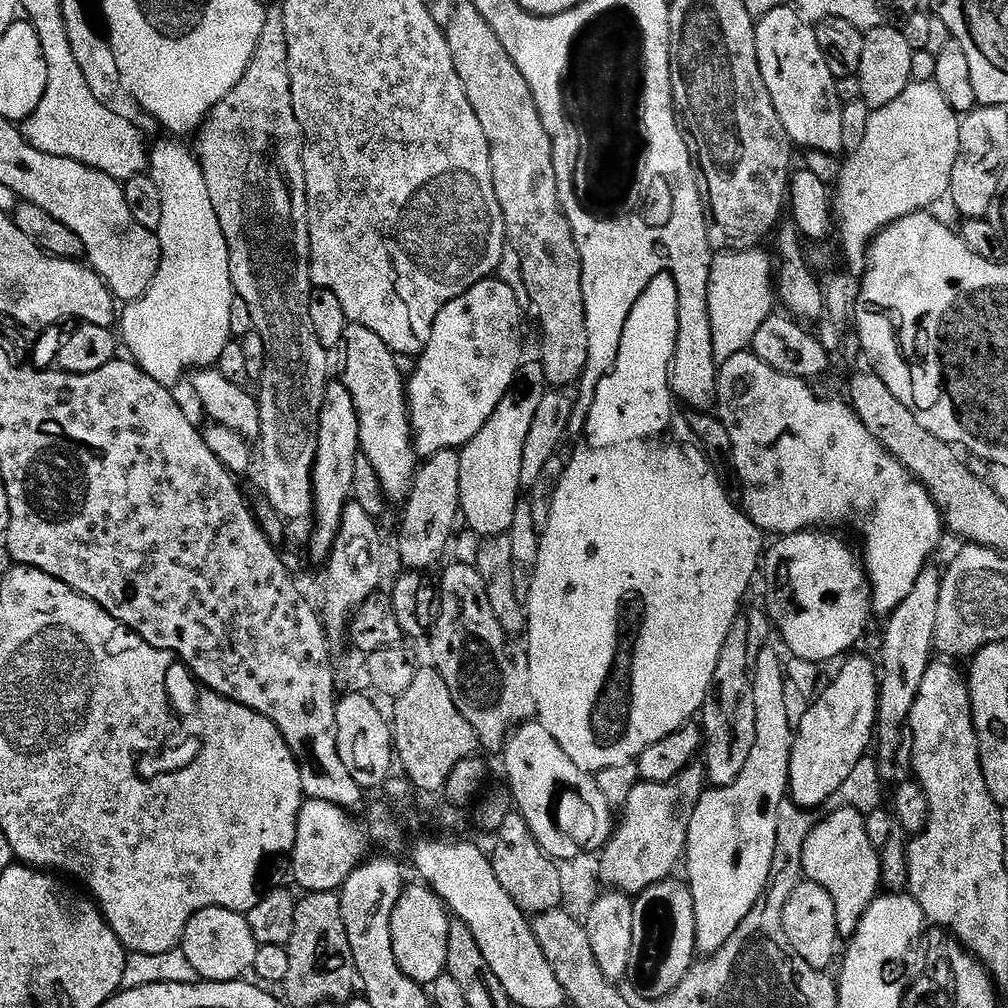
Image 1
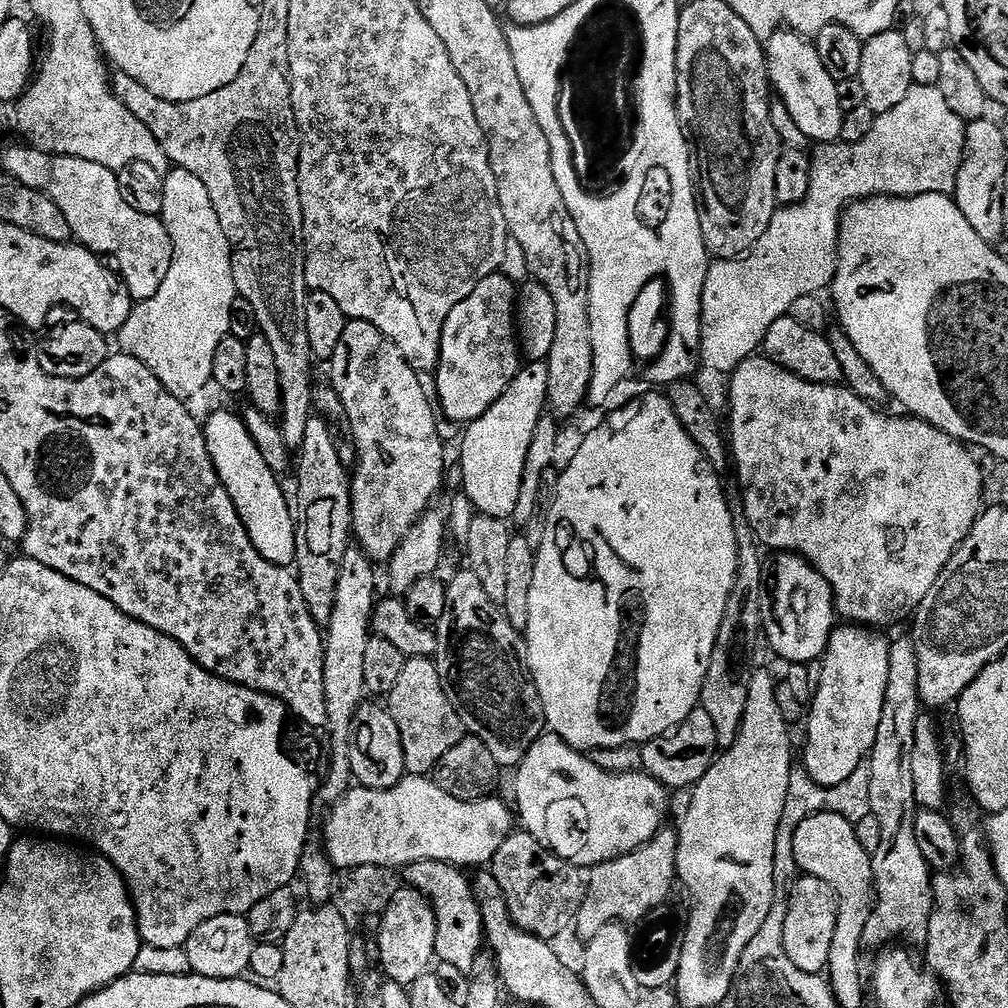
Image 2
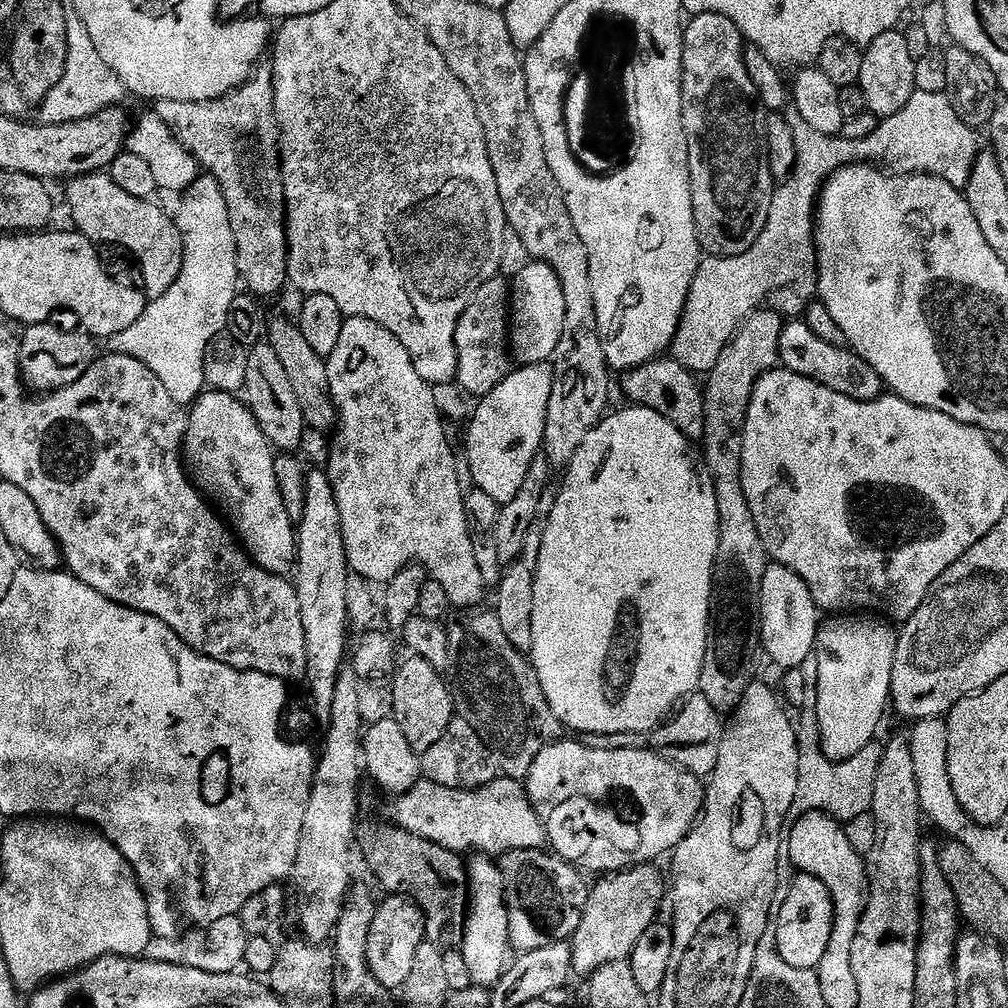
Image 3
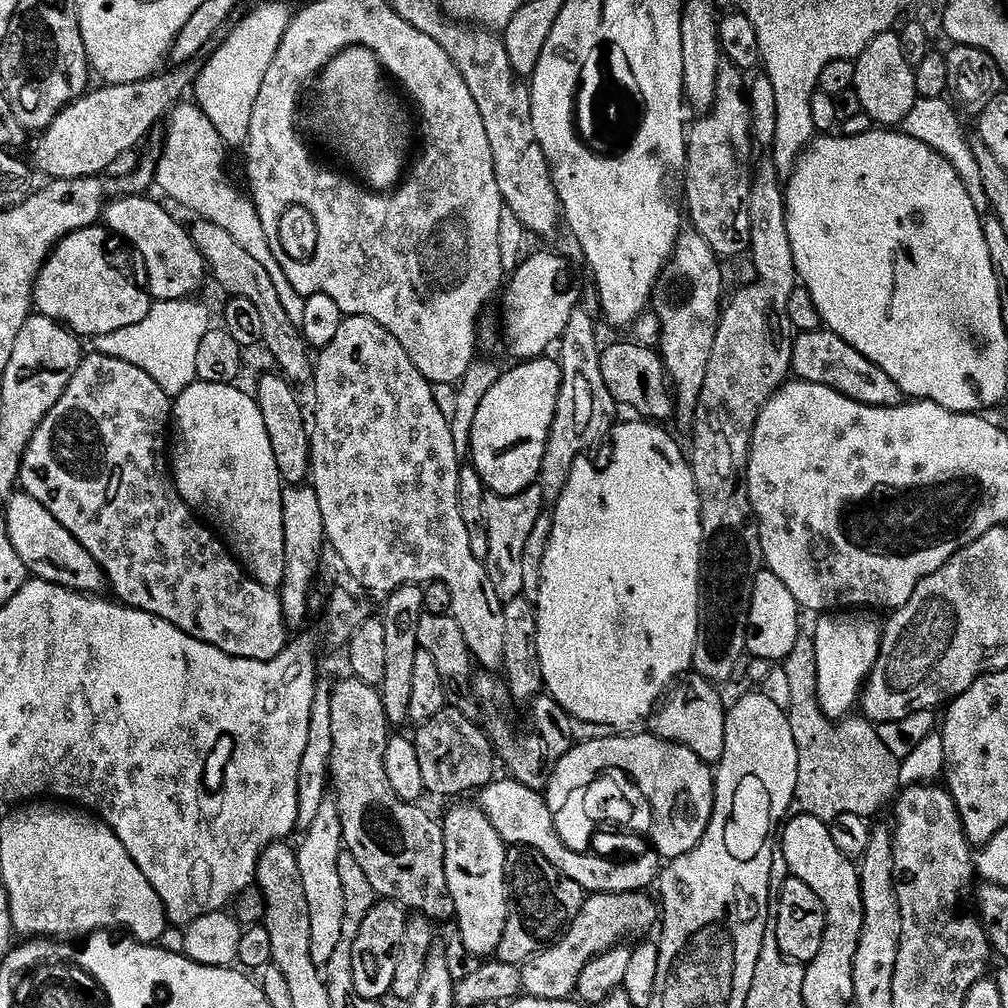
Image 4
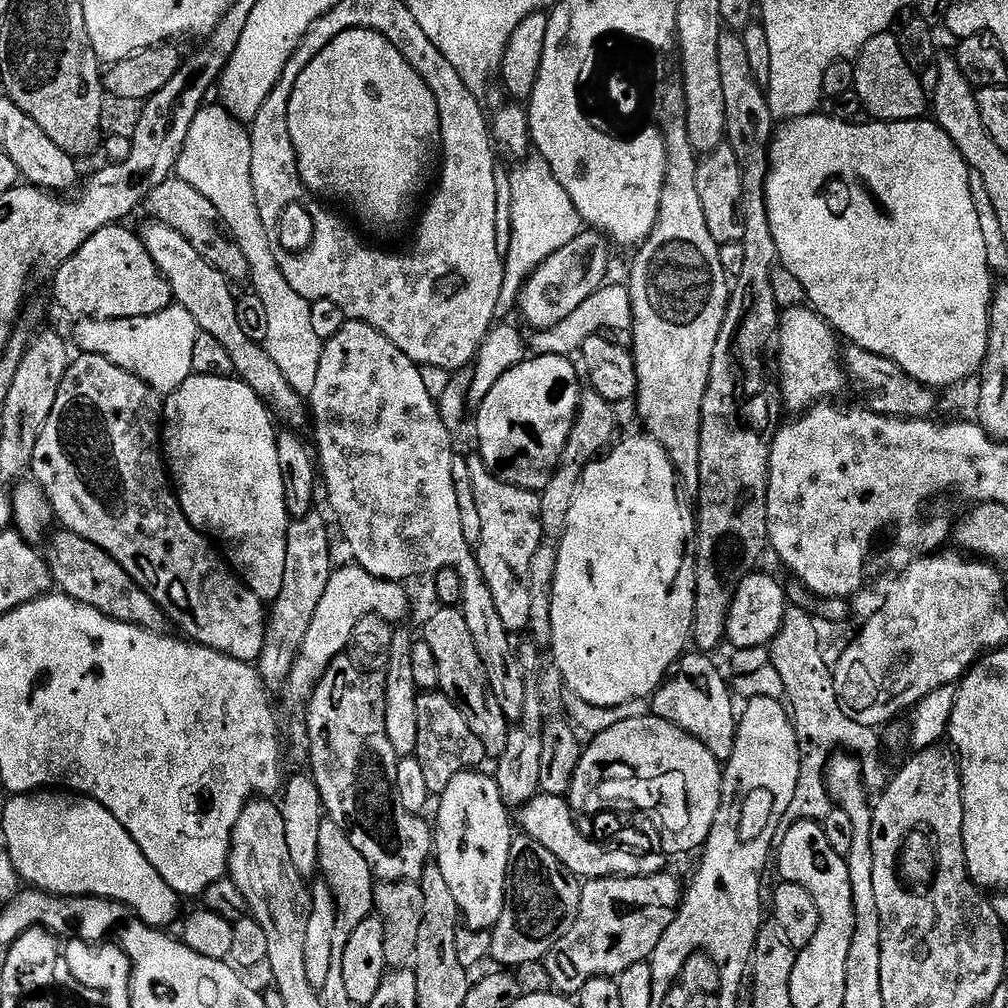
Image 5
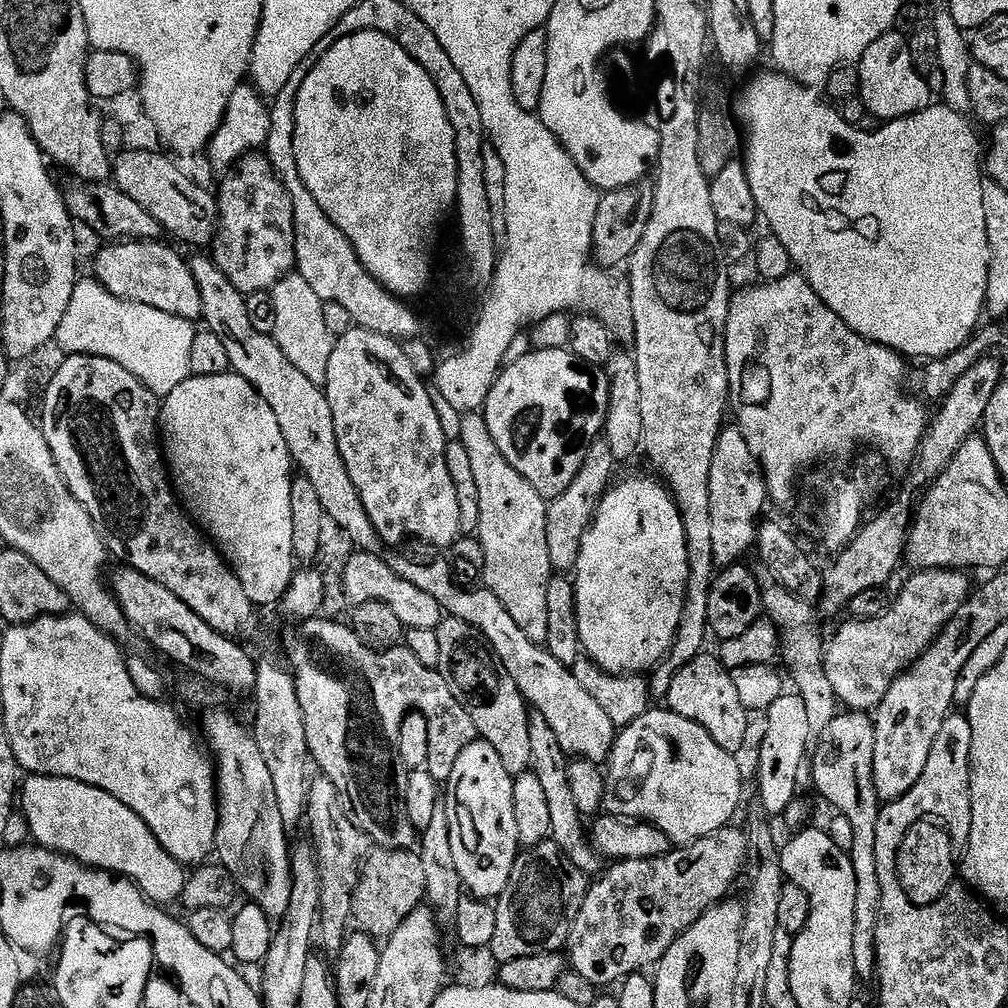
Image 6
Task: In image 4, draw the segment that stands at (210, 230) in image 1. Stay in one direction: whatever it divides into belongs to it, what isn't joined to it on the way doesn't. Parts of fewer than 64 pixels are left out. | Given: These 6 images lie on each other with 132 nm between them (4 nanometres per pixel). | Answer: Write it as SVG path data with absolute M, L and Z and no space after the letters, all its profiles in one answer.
M199 299L161 300L153 303L150 314L134 326L114 330L110 334L95 337L95 351L102 356L118 358L146 370L158 386L170 397L178 397L190 385L197 383L198 346L210 330L208 312L199 304Z

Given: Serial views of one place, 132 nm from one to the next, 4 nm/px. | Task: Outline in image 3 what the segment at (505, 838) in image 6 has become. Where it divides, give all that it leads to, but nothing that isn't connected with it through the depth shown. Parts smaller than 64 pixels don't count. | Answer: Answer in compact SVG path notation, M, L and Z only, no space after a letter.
M476 854L467 861L468 870L468 919L464 922L464 942L462 951L466 958L466 967L470 970L473 985L491 989L500 980L500 975L510 963L510 918L508 917L508 903L504 897L504 875L500 873L499 863L495 859L483 854Z

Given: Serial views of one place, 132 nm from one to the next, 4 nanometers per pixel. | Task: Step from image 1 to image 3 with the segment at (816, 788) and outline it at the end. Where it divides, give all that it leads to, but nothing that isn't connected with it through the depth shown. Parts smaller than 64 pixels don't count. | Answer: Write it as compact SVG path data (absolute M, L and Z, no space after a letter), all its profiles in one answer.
M832 614L819 621L814 649L814 659L818 662L816 717L820 744L830 759L854 758L854 754L858 754L867 744L877 739L880 719L883 718L884 711L889 711L890 708L897 635L897 629L887 619L876 614Z

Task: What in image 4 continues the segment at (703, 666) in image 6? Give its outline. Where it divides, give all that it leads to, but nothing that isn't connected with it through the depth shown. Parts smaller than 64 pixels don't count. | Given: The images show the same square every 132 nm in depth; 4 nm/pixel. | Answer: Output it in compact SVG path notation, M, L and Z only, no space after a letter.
M694 670L689 671L671 685L666 699L648 717L647 731L653 736L670 741L671 744L681 744L686 746L686 750L694 750L694 754L698 754L698 758L702 758L709 766L719 765L722 754L726 750L726 703L724 704L723 698L720 697L720 692L721 689L711 680L700 676Z

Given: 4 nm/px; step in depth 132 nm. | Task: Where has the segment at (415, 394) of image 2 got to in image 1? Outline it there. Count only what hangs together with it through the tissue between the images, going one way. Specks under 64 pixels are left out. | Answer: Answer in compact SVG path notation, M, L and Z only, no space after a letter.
M348 324L344 332L344 376L342 383L354 400L358 412L360 452L378 472L385 496L400 502L412 488L412 479L418 471L418 457L412 447L412 427L408 421L406 376L400 373L397 357L374 334L357 324Z

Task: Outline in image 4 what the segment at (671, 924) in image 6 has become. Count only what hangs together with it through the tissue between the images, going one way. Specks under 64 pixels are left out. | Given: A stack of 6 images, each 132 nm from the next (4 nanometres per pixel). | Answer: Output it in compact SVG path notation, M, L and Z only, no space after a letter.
M643 892L589 895L568 931L549 948L524 961L521 967L523 995L539 1000L569 999L575 993L582 970L586 970L595 956L623 945L627 936L640 936L657 927L658 904L650 897Z

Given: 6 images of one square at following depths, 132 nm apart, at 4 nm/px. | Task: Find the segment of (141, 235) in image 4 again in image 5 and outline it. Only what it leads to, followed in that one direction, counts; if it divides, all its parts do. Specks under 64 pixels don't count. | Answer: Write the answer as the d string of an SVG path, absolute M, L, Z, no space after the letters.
M152 222L152 225L142 232L142 239L150 258L166 278L173 301L179 307L190 310L200 332L218 338L218 342L222 342L222 346L230 350L230 358L236 367L235 375L255 392L260 393L270 405L271 411L288 423L285 425L289 429L300 430L304 424L304 416L306 420L305 397L300 396L286 380L286 374L282 374L274 358L270 358L267 347L258 341L251 341L243 334L236 317L238 296L232 293L233 285L228 277L210 266L210 262L206 262L206 258L202 258L202 254L198 254L198 250L194 250L194 246L190 246L190 242L170 226Z

